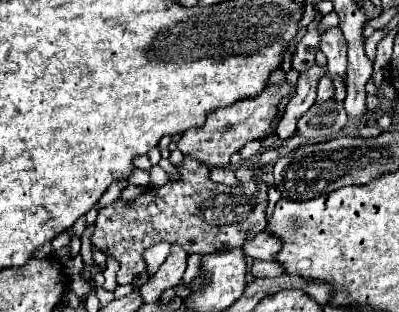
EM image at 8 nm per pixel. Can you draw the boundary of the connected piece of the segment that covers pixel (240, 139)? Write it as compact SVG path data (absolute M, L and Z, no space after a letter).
M268 83L268 87L262 91L262 95L254 97L254 99L244 99L238 101L230 107L218 109L214 113L208 115L208 121L204 123L204 127L196 127L196 129L188 129L180 141L178 141L178 149L192 159L198 159L202 163L206 163L208 167L226 167L230 163L230 157L242 149L248 141L252 139L262 139L272 125L272 119L276 115L276 105L278 101L290 93L290 85L282 83L280 89L272 89L272 83Z

